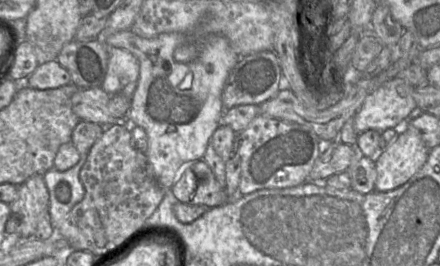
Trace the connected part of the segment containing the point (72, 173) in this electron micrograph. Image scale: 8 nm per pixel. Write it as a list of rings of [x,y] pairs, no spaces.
[[[88,154],[80,155],[78,163],[68,170],[58,171],[52,168],[42,175],[49,192],[51,224],[56,232],[70,210],[84,198],[85,190],[79,173],[87,156]]]

